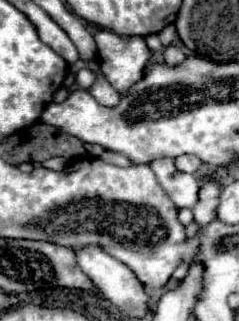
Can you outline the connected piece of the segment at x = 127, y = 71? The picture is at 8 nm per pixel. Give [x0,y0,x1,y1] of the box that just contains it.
[93,30,151,92]

